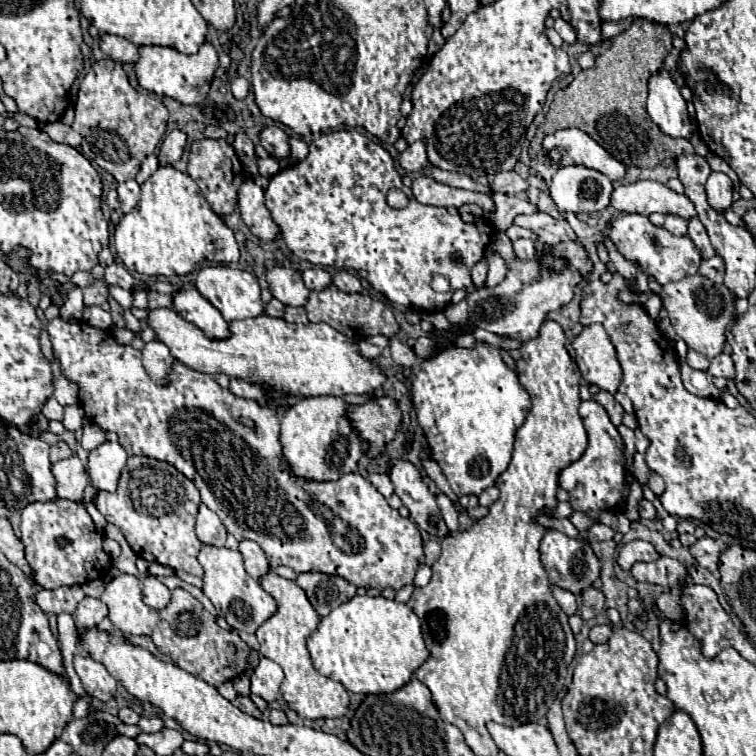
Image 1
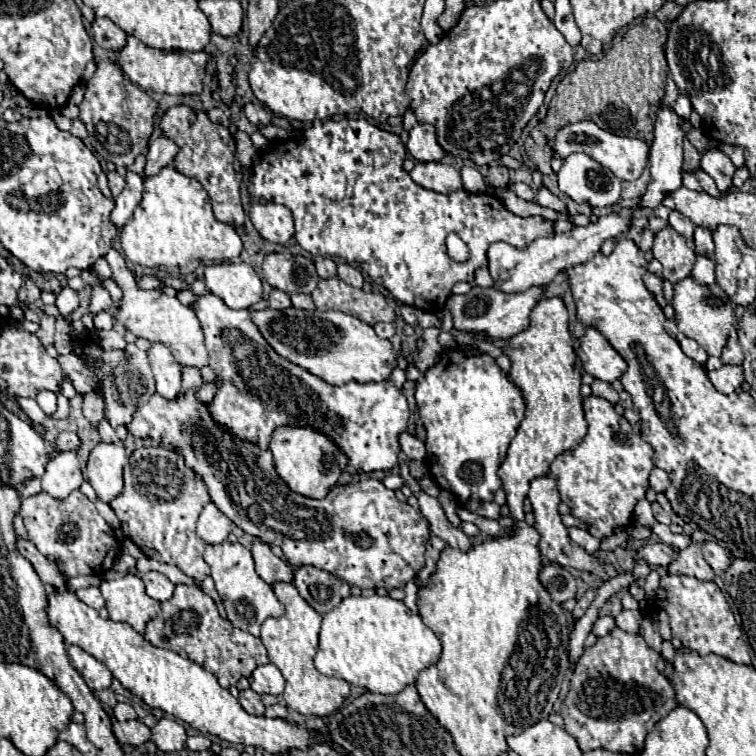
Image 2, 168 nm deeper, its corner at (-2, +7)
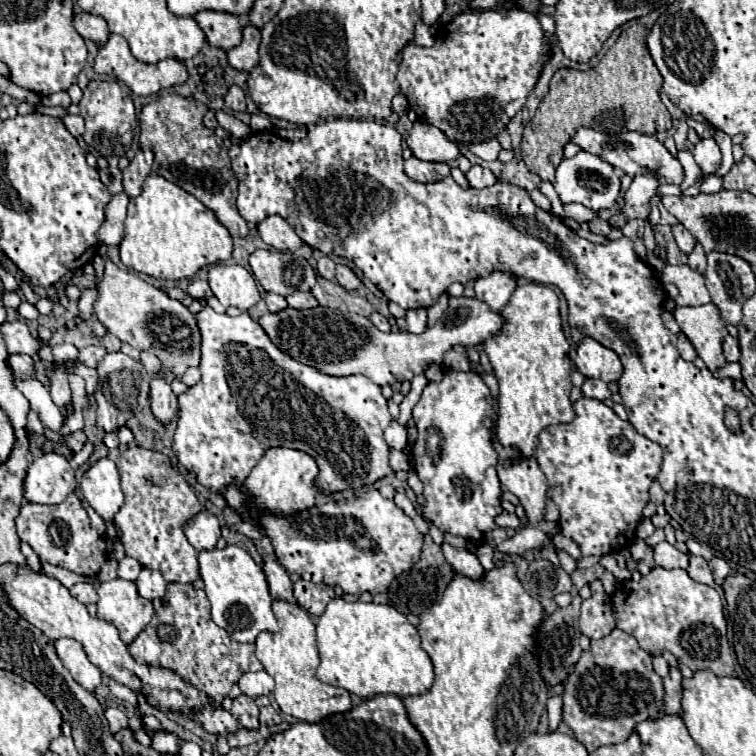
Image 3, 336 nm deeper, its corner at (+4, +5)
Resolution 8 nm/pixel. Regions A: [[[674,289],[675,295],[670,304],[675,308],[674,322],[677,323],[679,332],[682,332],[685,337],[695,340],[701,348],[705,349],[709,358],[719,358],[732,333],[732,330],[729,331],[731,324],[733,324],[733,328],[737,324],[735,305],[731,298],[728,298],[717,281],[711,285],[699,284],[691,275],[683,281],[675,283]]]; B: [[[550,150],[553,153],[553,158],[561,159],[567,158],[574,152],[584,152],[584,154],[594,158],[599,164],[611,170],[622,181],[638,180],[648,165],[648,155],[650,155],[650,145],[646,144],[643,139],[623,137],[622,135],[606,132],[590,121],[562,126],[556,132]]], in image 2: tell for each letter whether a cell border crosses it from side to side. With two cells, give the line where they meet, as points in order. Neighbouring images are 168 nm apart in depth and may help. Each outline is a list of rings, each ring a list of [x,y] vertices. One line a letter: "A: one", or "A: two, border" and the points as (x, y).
A: one
B: one

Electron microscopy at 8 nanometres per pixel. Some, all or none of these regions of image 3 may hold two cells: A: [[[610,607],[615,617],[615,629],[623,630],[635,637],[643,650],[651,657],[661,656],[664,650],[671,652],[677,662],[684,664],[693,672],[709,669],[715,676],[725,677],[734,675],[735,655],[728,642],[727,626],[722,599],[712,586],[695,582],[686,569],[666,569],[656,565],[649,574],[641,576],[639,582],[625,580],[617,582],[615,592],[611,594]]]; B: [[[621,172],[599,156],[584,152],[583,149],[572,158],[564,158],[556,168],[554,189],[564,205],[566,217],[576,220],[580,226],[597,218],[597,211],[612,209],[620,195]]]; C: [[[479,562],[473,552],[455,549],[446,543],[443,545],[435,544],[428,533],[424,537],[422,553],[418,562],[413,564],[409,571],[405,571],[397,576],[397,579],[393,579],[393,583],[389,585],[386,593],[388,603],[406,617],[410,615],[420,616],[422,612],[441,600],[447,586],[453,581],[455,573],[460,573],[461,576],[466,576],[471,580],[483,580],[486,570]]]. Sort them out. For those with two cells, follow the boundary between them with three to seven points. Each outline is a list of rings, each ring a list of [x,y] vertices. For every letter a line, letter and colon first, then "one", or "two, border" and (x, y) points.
A: one
B: two, border (564, 205), (578, 202), (596, 211)
C: two, border (440, 545), (444, 558), (455, 572)

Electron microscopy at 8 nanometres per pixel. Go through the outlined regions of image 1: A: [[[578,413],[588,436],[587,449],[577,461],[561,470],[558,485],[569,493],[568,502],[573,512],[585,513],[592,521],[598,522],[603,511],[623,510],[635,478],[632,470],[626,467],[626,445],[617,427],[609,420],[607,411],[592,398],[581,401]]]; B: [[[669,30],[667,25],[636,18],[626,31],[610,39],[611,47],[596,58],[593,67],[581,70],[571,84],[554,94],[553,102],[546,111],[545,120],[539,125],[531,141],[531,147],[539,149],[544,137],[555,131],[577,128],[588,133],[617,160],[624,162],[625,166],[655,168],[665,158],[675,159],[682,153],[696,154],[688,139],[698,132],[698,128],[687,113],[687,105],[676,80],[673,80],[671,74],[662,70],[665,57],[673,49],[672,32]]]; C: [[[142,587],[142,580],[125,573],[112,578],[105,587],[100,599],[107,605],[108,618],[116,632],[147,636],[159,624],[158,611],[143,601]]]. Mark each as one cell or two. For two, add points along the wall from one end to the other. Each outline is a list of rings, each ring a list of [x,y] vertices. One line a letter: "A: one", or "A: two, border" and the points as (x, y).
A: one
B: two, border (661, 70), (656, 71), (647, 80), (646, 113), (669, 137), (687, 139)
C: one

